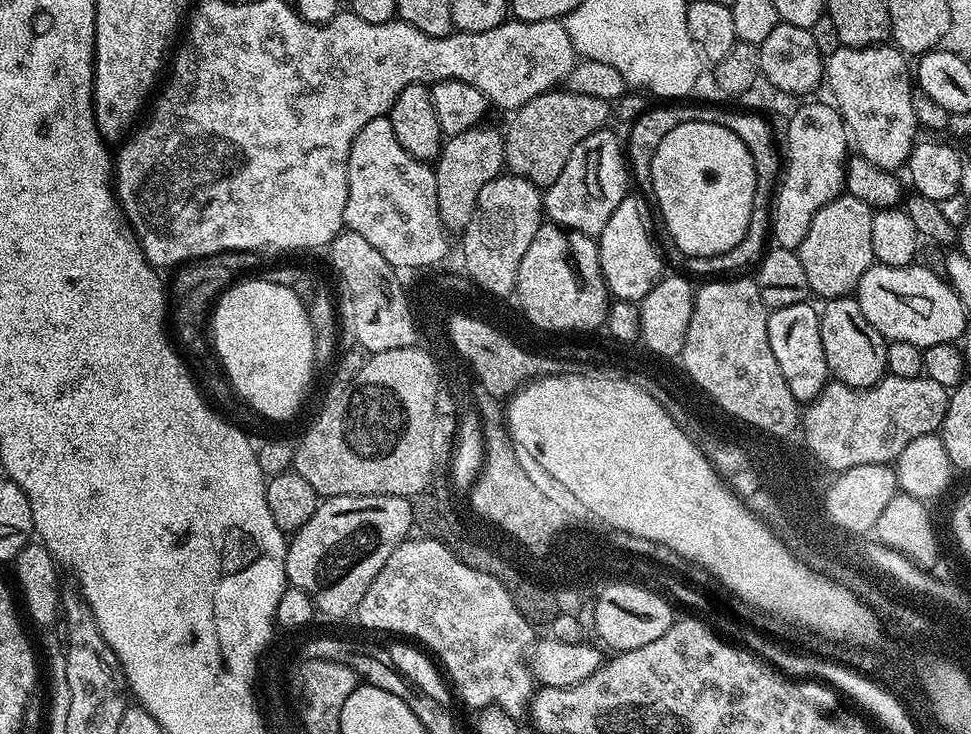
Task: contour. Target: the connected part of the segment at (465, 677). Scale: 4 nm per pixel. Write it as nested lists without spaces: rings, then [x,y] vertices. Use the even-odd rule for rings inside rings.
[[[419,539],[405,540],[396,547],[394,554],[390,554],[390,558],[386,558],[386,566],[378,570],[374,582],[370,582],[370,590],[366,590],[362,602],[356,607],[355,619],[360,619],[364,628],[397,632],[400,635],[397,637],[423,645],[440,664],[444,663],[456,687],[455,695],[460,695],[473,710],[494,706],[515,718],[522,717],[534,693],[534,677],[528,661],[534,644],[533,624],[520,613],[512,595],[504,589],[502,582],[498,582],[498,578],[464,564],[459,556],[442,546],[442,542]]]

